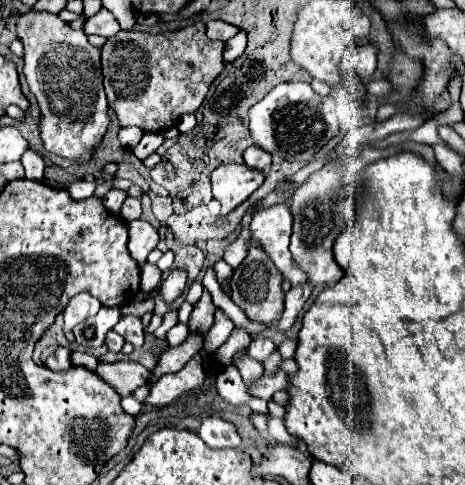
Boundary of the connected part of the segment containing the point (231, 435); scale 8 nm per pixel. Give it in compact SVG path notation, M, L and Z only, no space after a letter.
M222 417L204 419L198 435L208 447L214 447L214 449L238 447L240 445L240 435L238 435L236 427Z

